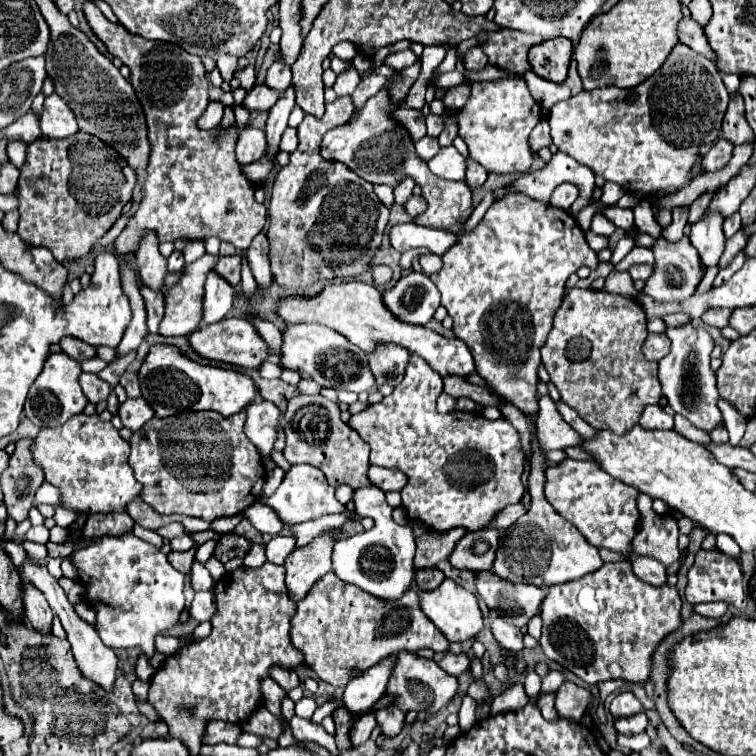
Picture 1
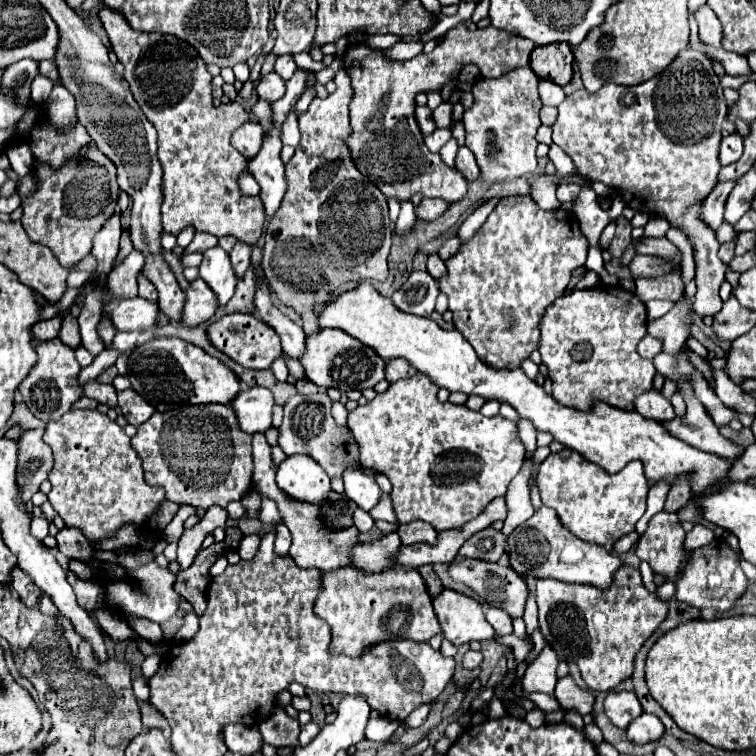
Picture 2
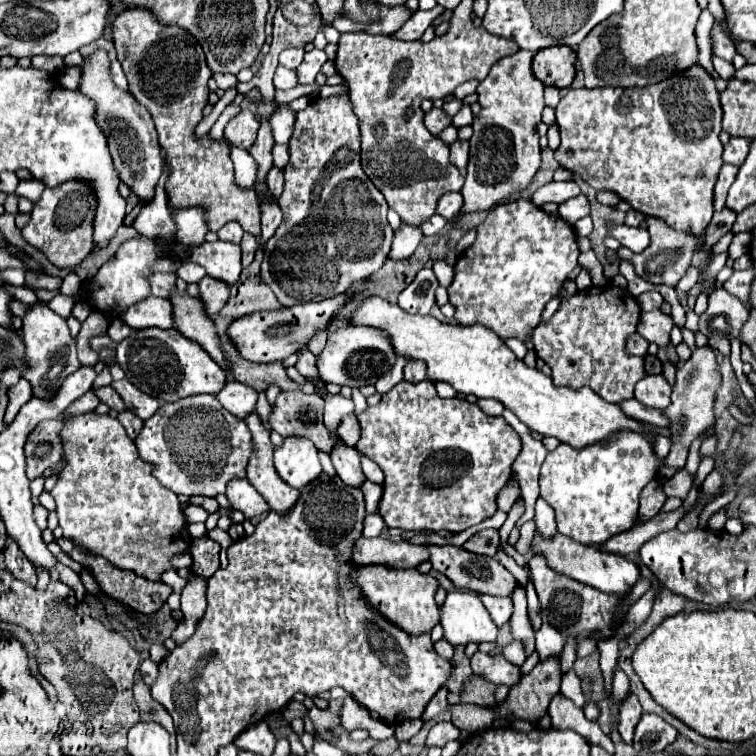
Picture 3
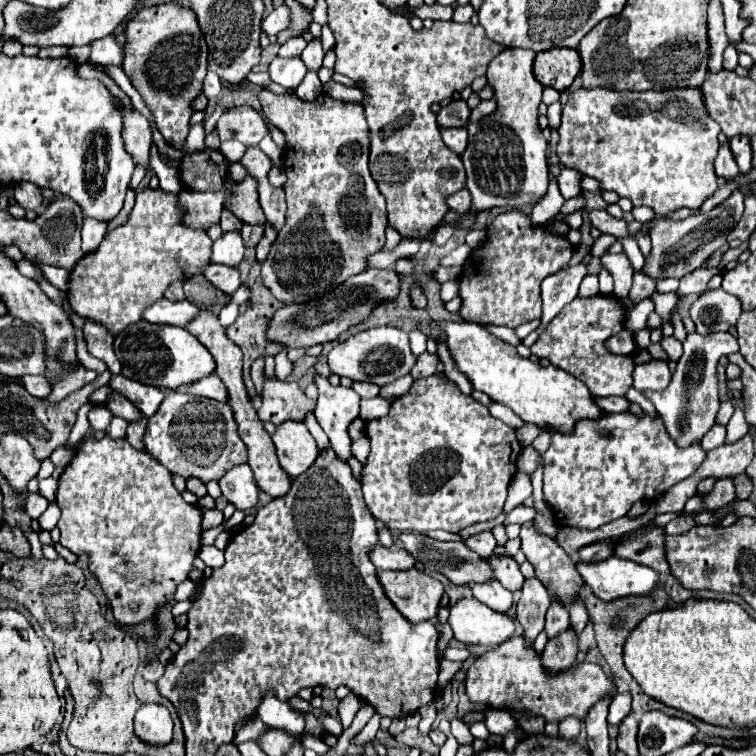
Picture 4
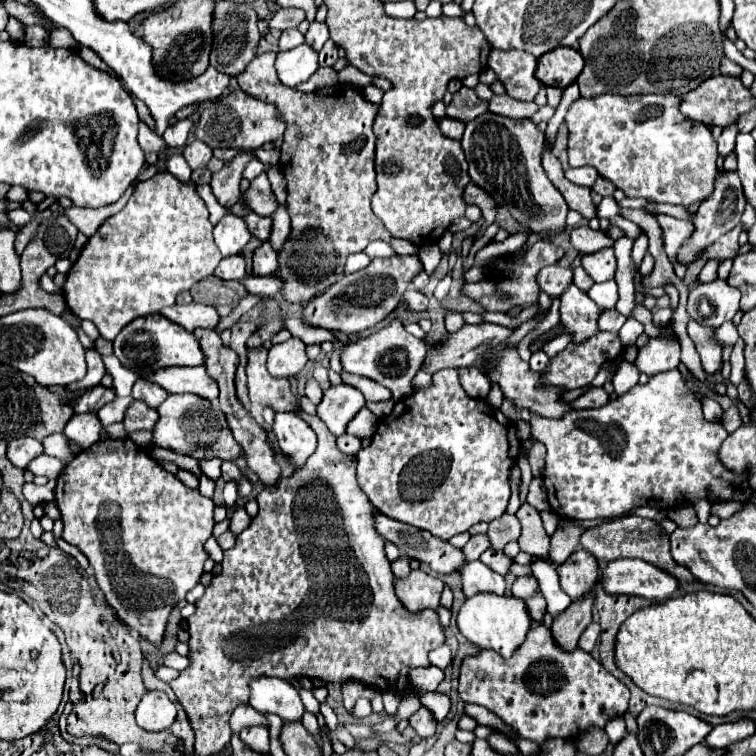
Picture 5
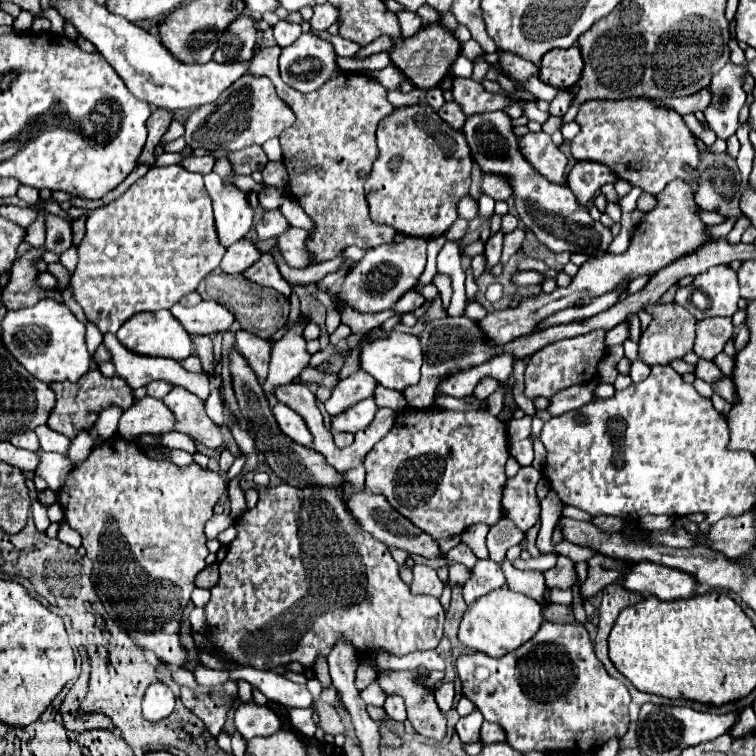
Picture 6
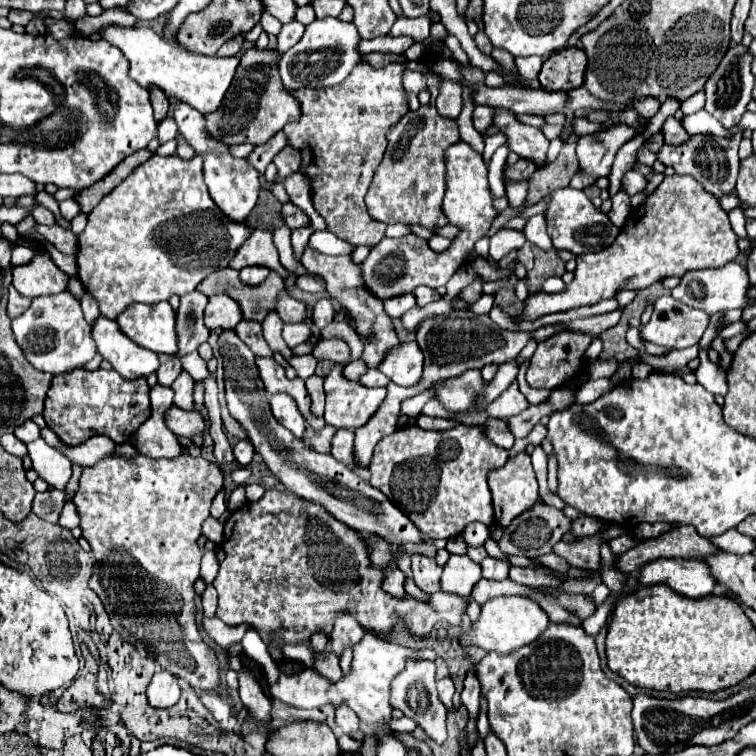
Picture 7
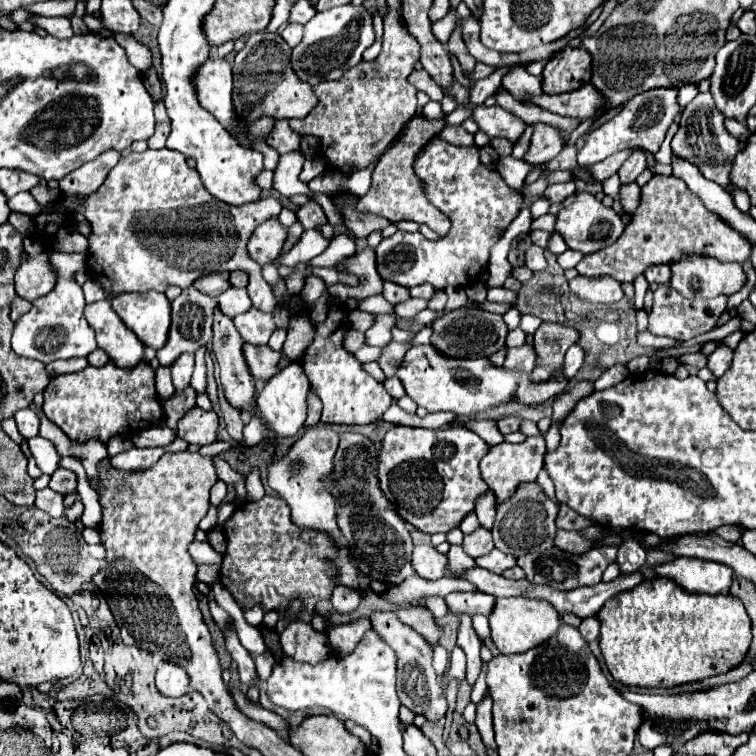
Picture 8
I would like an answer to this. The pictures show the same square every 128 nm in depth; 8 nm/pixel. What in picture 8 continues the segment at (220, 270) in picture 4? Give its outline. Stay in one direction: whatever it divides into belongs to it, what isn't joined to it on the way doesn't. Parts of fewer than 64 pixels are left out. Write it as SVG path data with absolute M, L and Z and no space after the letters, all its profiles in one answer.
M276 218L266 220L252 232L252 236L248 240L250 258L256 260L260 266L274 262L282 250L286 234L288 234L288 230Z

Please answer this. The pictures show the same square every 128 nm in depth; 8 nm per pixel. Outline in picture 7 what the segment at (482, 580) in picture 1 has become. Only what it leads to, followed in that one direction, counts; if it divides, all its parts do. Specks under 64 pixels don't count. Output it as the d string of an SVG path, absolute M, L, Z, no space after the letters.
M224 330L218 338L218 344L220 354L224 358L224 382L230 414L248 432L252 446L258 454L262 454L266 466L286 486L286 490L304 500L322 504L332 516L336 516L340 522L348 524L358 532L370 532L374 536L382 536L382 540L390 544L402 546L410 542L424 542L422 532L404 516L404 512L400 512L380 490L364 482L358 472L334 460L332 454L312 452L312 448L306 448L304 440L294 438L292 432L278 424L278 420L270 412L270 404L266 400L264 384L258 376L254 354L246 344L242 344L242 340L238 340L232 330Z

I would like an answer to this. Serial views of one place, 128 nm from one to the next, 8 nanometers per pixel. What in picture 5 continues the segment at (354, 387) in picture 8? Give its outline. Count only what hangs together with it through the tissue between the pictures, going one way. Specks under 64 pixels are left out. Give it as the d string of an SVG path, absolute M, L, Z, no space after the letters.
M362 408L348 424L346 428L346 434L352 434L352 436L358 436L358 438L370 438L374 434L374 428L378 424L378 418L368 410L368 408Z

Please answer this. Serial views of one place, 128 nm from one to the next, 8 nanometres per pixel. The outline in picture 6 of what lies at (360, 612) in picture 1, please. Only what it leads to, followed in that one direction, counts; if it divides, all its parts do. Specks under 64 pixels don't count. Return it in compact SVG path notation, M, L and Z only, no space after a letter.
M416 564L414 566L414 580L410 584L410 590L414 594L428 594L428 596L436 596L440 598L442 596L442 582L438 580L438 574L436 570L424 566L424 564Z

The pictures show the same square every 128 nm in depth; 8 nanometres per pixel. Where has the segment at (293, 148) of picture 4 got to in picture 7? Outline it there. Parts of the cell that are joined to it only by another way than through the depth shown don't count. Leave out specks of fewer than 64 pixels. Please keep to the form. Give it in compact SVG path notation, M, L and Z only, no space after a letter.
M360 62L354 66L354 72L350 72L350 76L342 80L342 84L330 88L290 92L298 100L302 108L302 116L300 120L286 124L282 128L286 136L286 144L296 148L302 156L300 172L306 174L312 182L312 204L316 212L326 220L328 230L354 246L362 246L362 244L374 246L384 238L386 232L386 224L370 220L364 206L364 194L366 188L370 186L374 170L382 162L386 150L386 132L408 112L406 94L402 88L404 68L406 68L404 64L388 64L386 68L374 70L370 64Z

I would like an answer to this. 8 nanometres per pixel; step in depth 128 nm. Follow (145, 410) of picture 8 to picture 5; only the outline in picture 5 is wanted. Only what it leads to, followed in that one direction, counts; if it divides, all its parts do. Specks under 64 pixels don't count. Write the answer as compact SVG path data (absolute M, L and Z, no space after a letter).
M98 384L94 388L88 388L88 392L84 392L82 398L78 398L74 402L74 410L76 412L98 412L104 404L108 404L112 400L114 400L114 390Z

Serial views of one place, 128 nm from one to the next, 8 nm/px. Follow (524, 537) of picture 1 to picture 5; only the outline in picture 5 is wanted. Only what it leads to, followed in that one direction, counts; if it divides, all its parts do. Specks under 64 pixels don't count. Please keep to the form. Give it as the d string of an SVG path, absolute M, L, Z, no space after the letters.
M620 558L604 564L600 584L608 594L632 594L662 602L678 590L678 580L644 560Z

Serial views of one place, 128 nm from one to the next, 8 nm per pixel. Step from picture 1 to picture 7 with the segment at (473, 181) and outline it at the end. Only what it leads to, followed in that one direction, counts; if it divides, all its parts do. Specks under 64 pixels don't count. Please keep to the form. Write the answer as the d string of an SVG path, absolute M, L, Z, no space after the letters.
M442 80L440 94L436 98L436 108L442 116L456 120L460 110L462 110L462 88L460 88L460 84Z

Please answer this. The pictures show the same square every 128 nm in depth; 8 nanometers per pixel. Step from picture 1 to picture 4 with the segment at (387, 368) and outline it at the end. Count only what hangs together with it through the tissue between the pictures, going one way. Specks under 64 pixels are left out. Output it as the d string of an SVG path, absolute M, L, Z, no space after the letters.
M424 352L424 354L420 354L420 356L416 358L416 364L414 364L414 368L410 370L410 376L412 376L414 380L424 378L424 376L432 376L434 370L436 370L436 364L438 364L438 356Z

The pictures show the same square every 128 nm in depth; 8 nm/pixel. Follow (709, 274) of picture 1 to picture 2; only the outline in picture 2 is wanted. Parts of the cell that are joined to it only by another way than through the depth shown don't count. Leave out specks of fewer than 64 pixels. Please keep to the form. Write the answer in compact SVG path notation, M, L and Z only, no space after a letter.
M694 298L676 302L668 314L648 322L648 334L662 340L664 352L676 354L688 340L688 328L692 326L692 304Z

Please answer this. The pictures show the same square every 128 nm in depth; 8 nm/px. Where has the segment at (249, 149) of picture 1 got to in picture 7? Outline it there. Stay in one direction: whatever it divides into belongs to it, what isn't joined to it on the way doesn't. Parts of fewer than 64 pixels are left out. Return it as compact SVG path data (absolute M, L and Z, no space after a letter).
M250 48L242 54L242 62L238 66L238 72L220 104L220 108L206 116L206 130L210 136L216 136L216 140L222 140L224 144L266 144L276 132L284 128L284 124L294 122L300 118L300 104L292 98L292 94L282 86L280 74L278 74L278 58L280 54L270 50L256 50Z

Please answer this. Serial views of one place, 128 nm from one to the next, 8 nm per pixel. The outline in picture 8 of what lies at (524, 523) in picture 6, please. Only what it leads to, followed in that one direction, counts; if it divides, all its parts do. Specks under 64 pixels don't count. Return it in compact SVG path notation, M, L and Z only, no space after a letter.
M538 434L536 438L528 438L522 444L502 442L502 444L490 448L490 452L480 462L480 470L482 470L482 480L488 484L488 488L496 496L496 504L510 500L510 496L514 496L514 492L520 484L536 480L538 472L544 466L544 454L546 454L546 442L544 442L542 434Z

